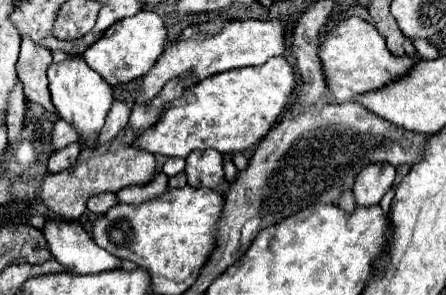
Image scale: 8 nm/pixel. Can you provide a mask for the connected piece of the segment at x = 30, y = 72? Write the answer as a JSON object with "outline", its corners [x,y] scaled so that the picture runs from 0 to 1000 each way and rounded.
{"outline":[[[63,129],[49,136],[36,237],[40,237],[40,264],[54,285],[54,325],[58,325],[58,339],[81,346],[99,373],[126,386],[126,366],[112,339],[108,271],[103,271],[103,237],[112,224],[112,210],[117,210],[117,183],[103,163],[72,149],[72,136],[63,136]]]}

